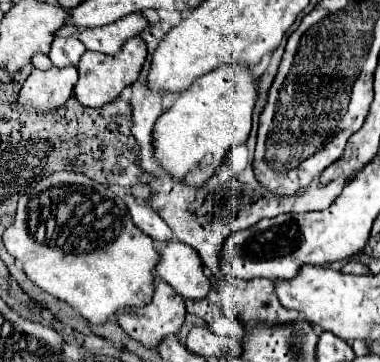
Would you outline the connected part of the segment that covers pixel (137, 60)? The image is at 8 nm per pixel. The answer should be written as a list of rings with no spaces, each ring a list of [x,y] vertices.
[[[133,37],[133,39],[125,41],[117,55],[103,55],[103,53],[85,51],[79,65],[77,65],[79,81],[75,83],[75,89],[73,89],[75,99],[83,107],[103,107],[105,103],[117,99],[119,93],[123,91],[123,87],[133,85],[133,81],[137,81],[139,71],[145,63],[145,57],[147,57],[147,45],[141,37]]]

